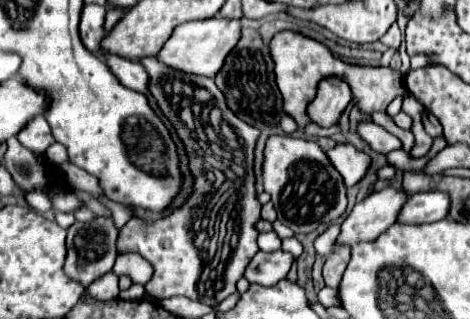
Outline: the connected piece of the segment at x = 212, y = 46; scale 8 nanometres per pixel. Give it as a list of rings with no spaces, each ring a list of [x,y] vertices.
[[[213,17],[203,21],[189,21],[185,25],[179,25],[169,41],[159,51],[157,59],[173,69],[191,73],[191,75],[205,75],[215,77],[217,71],[223,67],[225,57],[231,53],[231,49],[241,39],[241,19],[225,19],[225,17]]]

